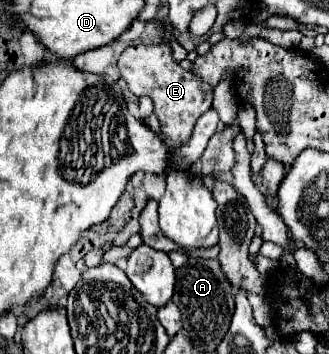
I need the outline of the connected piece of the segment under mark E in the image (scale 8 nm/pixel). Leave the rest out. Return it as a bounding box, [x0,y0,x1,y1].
[118,45,212,143]

